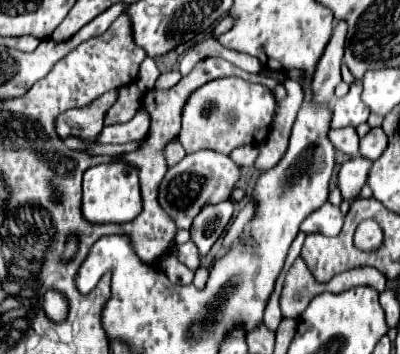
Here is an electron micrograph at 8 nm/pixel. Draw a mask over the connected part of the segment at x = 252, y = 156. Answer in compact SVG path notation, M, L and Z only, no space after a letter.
M242 145L242 147L236 147L230 155L232 155L232 161L236 161L236 165L246 167L246 165L254 165L258 157L258 149L256 145Z

